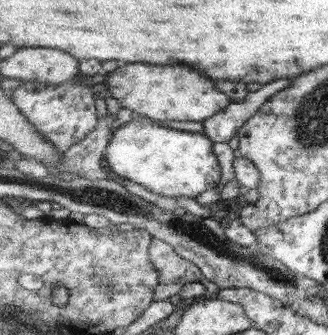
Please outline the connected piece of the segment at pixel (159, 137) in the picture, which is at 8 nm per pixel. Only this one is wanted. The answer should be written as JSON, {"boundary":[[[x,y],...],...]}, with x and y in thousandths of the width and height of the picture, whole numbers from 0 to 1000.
{"boundary":[[[442,352],[439,361],[396,361],[345,391],[320,454],[320,487],[354,522],[445,555],[476,579],[595,591],[646,567],[677,537],[677,507],[646,430],[622,397],[564,391],[558,379]]]}

